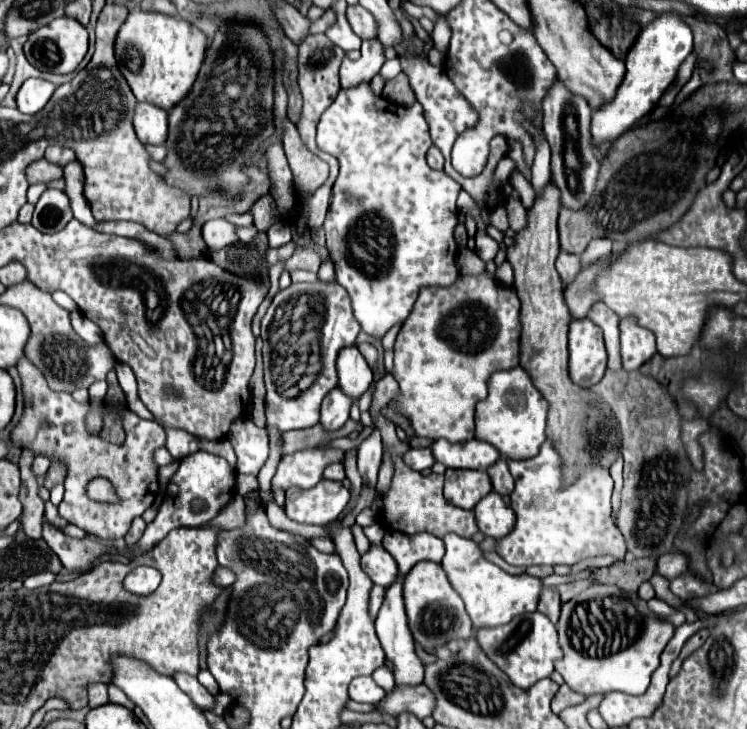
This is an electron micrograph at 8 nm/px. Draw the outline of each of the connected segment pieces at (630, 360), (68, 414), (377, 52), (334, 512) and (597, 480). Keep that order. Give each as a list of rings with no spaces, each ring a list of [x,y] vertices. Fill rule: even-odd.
[[[631,318],[621,320],[621,358],[625,370],[639,370],[649,358],[655,356],[655,336],[641,328]]]
[[[27,358],[19,360],[19,376],[25,394],[25,412],[21,422],[13,428],[11,438],[21,448],[33,448],[35,454],[45,452],[51,460],[63,460],[67,464],[65,478],[65,498],[59,504],[59,516],[69,524],[83,528],[91,536],[99,538],[123,538],[131,528],[131,522],[141,516],[155,500],[157,494],[157,466],[153,462],[153,452],[165,446],[165,430],[153,420],[143,420],[129,408],[111,410],[105,404],[99,406],[101,416],[117,412],[125,430],[123,444],[111,444],[101,438],[101,432],[91,434],[87,428],[87,414],[91,412],[91,402],[77,402],[67,392],[55,392],[47,386],[45,374]],[[71,422],[75,426],[73,434],[65,434],[63,426]],[[93,478],[107,478],[119,498],[117,504],[95,502],[87,496],[87,484]]]
[[[373,38],[373,40],[363,40],[361,46],[361,58],[359,60],[343,60],[341,66],[341,88],[355,88],[363,82],[371,82],[373,76],[381,70],[385,62],[383,56],[383,44]]]
[[[321,480],[317,486],[303,490],[303,488],[289,488],[287,490],[287,500],[285,500],[285,512],[291,520],[301,522],[301,524],[331,524],[335,522],[343,508],[349,502],[349,490],[341,484],[341,482],[333,482],[333,480]]]
[[[549,440],[541,446],[541,452],[539,452],[537,456],[533,456],[533,458],[527,458],[527,460],[509,460],[509,458],[505,458],[505,460],[507,460],[507,464],[509,464],[509,470],[511,470],[513,478],[515,478],[515,490],[513,490],[513,494],[511,494],[511,508],[513,508],[515,514],[517,514],[517,524],[515,524],[515,528],[513,528],[505,538],[499,538],[499,540],[497,540],[495,552],[497,552],[507,564],[513,564],[513,566],[525,566],[525,568],[527,568],[527,566],[557,566],[557,564],[573,566],[573,564],[577,564],[577,562],[581,562],[581,560],[595,558],[595,556],[613,556],[617,562],[621,562],[621,560],[625,558],[625,552],[627,552],[627,548],[625,548],[625,540],[623,540],[621,532],[615,528],[615,524],[613,524],[613,520],[611,520],[613,478],[609,476],[607,470],[603,470],[601,466],[589,466],[589,468],[583,470],[583,474],[581,474],[581,478],[575,482],[575,486],[561,490],[561,458],[559,458],[559,454],[555,452],[555,448],[551,446]]]

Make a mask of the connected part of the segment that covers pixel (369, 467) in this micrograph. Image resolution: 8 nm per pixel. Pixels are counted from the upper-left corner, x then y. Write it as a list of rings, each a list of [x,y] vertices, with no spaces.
[[[379,430],[371,432],[357,452],[357,466],[363,478],[363,486],[375,488],[377,486],[377,472],[381,466],[381,434]]]

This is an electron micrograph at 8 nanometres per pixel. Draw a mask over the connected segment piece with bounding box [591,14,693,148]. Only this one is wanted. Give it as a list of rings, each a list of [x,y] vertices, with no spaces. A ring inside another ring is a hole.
[[[661,14],[655,18],[641,34],[637,36],[635,44],[631,46],[629,54],[625,56],[625,78],[617,88],[613,100],[603,102],[599,108],[593,110],[591,116],[591,142],[593,148],[601,146],[603,142],[615,142],[621,134],[633,128],[641,118],[645,118],[659,102],[663,92],[675,82],[677,70],[683,60],[693,50],[693,34],[691,28],[675,14]]]

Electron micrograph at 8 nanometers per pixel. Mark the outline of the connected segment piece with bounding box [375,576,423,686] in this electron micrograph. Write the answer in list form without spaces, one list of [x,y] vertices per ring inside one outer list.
[[[399,576],[385,592],[383,606],[379,610],[379,616],[375,620],[377,636],[381,640],[381,646],[387,654],[387,658],[393,662],[393,674],[395,674],[395,684],[421,684],[423,682],[423,662],[415,654],[413,646],[413,634],[407,624],[407,614],[405,614],[405,604],[403,604],[403,576]]]

